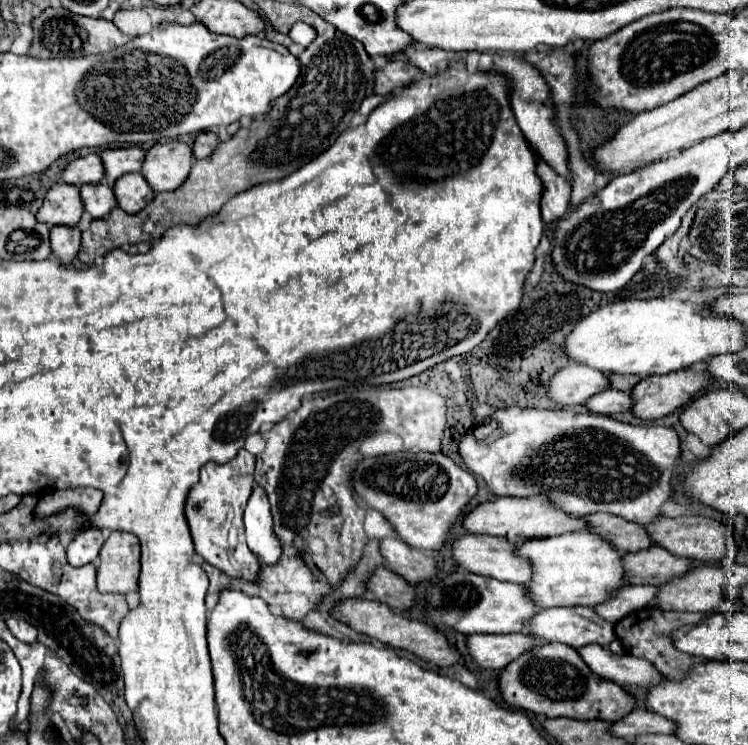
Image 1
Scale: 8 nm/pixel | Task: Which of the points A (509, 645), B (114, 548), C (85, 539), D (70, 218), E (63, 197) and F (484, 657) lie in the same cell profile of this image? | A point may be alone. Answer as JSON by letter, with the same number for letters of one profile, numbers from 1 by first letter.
{"A":1,"B":2,"C":3,"D":4,"E":4,"F":1}

